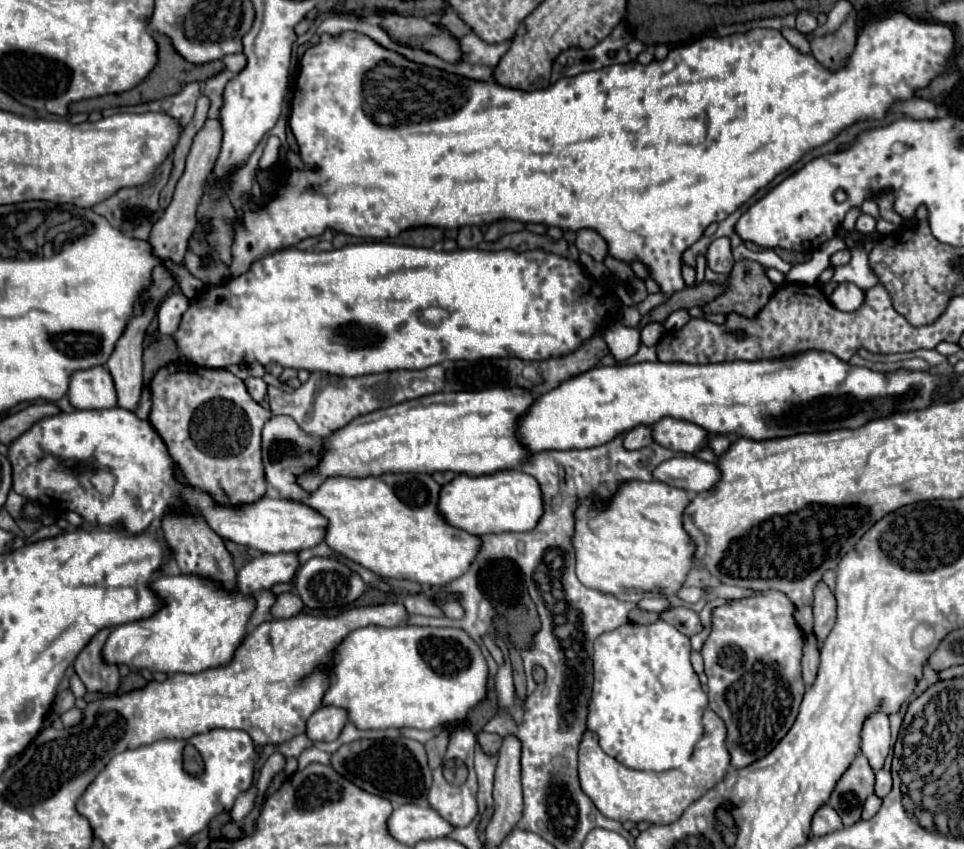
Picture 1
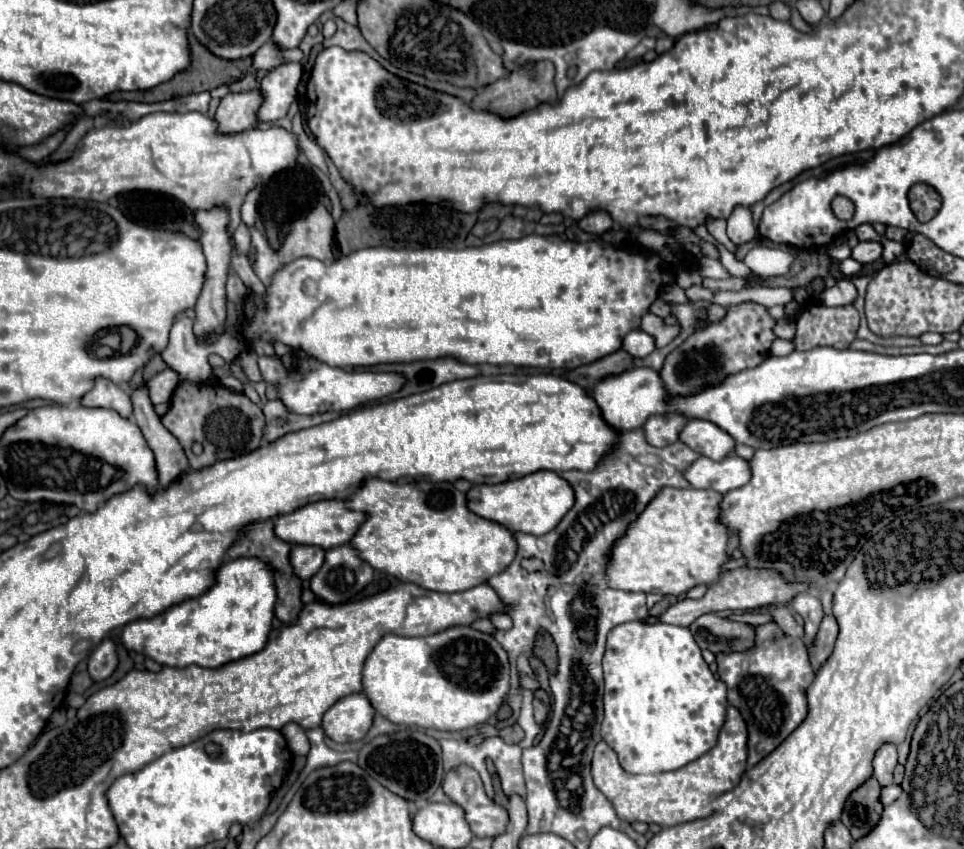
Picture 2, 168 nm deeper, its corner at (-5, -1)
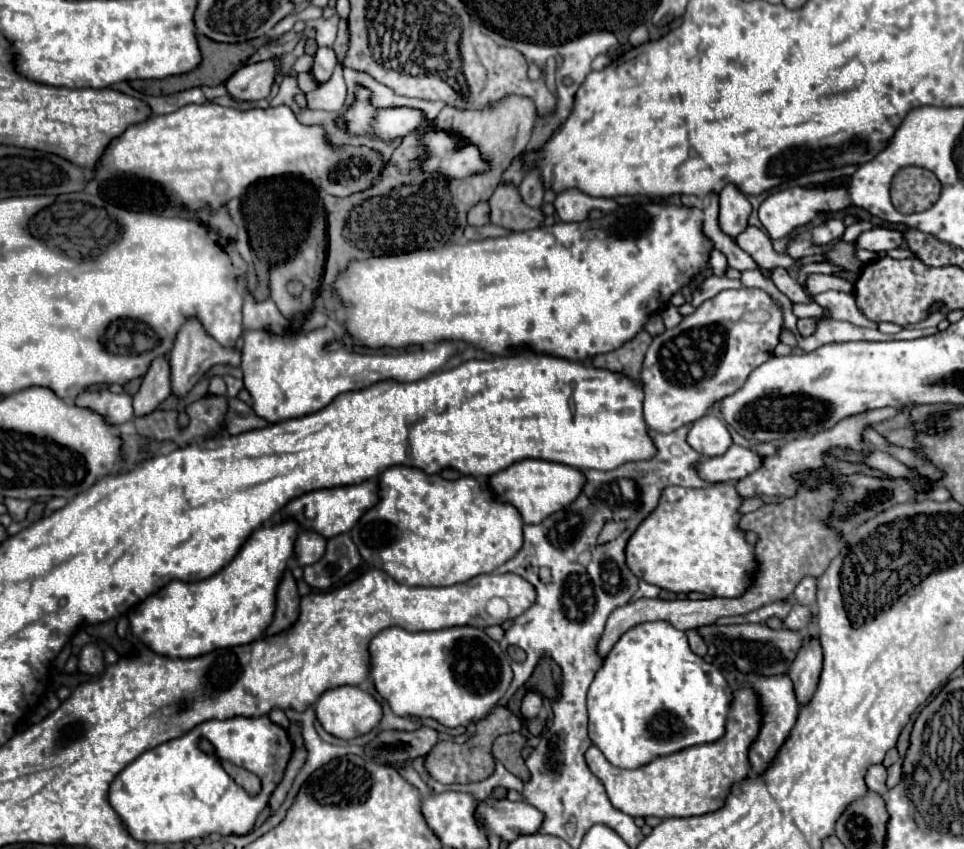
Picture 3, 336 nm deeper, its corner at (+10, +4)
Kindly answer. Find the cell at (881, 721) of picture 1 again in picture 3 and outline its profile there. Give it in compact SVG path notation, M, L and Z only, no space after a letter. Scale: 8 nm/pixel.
M882 765L870 767L868 775L866 775L866 785L868 785L870 791L886 797L886 793L888 793L888 789L886 789L886 769Z

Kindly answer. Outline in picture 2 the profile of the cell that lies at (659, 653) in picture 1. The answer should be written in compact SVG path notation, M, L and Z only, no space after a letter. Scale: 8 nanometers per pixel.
M639 620L615 626L607 636L603 674L605 718L601 724L601 738L617 752L623 770L631 774L679 770L715 746L725 722L727 690L725 684L711 674L701 656L701 648L685 626Z

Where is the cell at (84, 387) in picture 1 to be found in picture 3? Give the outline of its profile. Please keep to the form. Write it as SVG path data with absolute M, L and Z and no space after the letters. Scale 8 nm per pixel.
M108 389L104 391L84 391L82 395L76 397L78 407L86 407L106 419L110 425L122 425L134 417L132 411L132 397L126 393L110 393Z

